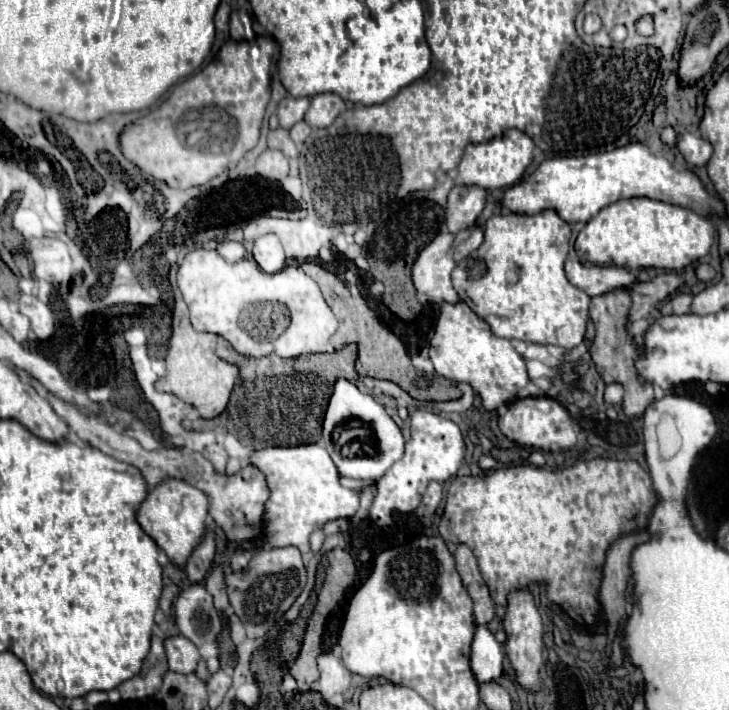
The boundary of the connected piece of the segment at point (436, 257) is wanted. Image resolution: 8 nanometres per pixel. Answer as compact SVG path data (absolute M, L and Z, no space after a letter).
M438 234L418 256L414 268L412 268L412 278L414 286L420 294L430 296L434 302L450 302L456 304L460 302L456 290L452 288L450 274L454 270L454 258L452 252L454 248L466 240L464 234Z

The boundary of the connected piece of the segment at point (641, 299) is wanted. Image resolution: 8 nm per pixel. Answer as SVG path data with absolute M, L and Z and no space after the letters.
M664 272L658 274L652 282L638 282L628 290L634 302L628 316L630 318L628 328L638 342L642 342L642 336L648 328L646 318L650 316L650 312L682 286L684 286L682 276L678 276L676 272Z

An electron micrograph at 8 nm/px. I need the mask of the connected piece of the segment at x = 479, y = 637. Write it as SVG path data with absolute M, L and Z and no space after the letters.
M478 626L474 640L472 640L472 652L470 652L470 668L480 684L492 682L502 674L502 662L504 662L504 650L492 636L492 632L486 626Z

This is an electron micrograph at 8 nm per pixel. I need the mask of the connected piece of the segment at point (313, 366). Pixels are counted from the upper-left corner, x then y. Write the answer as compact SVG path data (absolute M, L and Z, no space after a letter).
M222 336L218 338L216 350L222 360L232 362L240 368L240 378L244 382L242 386L246 388L244 410L256 448L300 446L318 442L322 438L322 422L334 382L338 380L338 376L350 382L358 380L358 374L354 370L356 352L356 344L348 344L342 352L336 354L306 354L288 360L274 354L266 358L248 358L238 354Z

